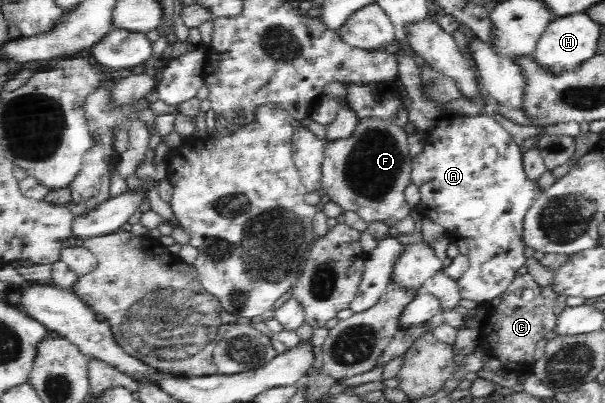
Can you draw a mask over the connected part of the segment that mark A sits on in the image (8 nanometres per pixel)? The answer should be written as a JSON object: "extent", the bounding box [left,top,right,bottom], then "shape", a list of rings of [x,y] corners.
{"extent":[411,114,539,307],"shape":[[[448,114],[440,120],[438,128],[428,132],[424,151],[414,159],[415,167],[411,170],[411,183],[419,188],[421,195],[416,212],[444,229],[444,234],[454,240],[464,238],[469,244],[469,269],[458,280],[459,293],[462,298],[486,307],[503,294],[526,260],[523,219],[539,192],[536,183],[524,175],[522,162],[521,149],[492,117]]]}

